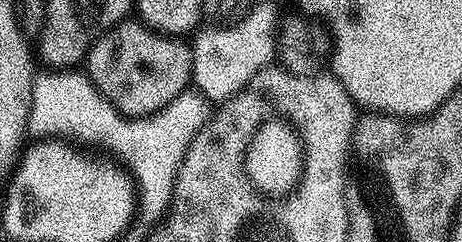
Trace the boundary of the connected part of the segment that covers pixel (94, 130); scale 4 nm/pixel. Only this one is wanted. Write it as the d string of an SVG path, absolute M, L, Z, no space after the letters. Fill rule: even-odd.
M39 72L32 83L29 136L61 139L82 147L99 145L106 152L103 154L116 159L130 174L136 186L137 216L161 222L168 213L184 155L192 139L210 122L212 102L200 92L187 91L147 117L126 117L91 83L85 72L45 72Z

